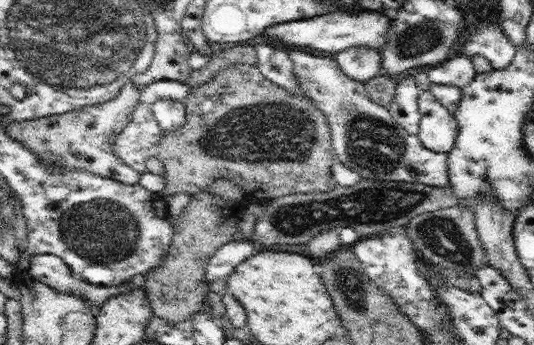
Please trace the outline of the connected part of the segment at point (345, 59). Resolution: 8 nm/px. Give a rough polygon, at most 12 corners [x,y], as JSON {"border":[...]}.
{"border":[[352,46],[334,54],[352,80],[367,83],[382,70],[381,53]]}

